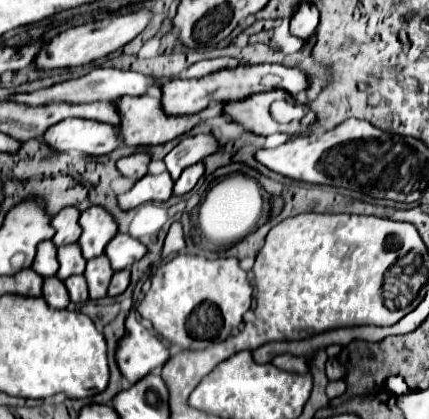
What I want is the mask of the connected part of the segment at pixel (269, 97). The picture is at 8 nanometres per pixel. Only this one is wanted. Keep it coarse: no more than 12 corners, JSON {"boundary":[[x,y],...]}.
{"boundary":[[283,90],[253,94],[241,102],[225,102],[233,122],[245,130],[269,136],[297,136],[311,122],[279,124],[269,106],[289,98]]}

